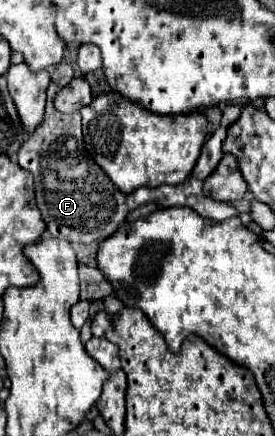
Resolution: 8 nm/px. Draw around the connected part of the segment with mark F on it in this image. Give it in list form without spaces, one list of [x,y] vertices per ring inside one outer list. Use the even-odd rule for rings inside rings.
[[[62,62],[52,70],[46,114],[44,120],[36,126],[36,130],[28,136],[24,146],[18,152],[18,164],[34,176],[36,202],[48,226],[48,234],[56,238],[66,238],[70,242],[92,244],[106,240],[106,236],[114,234],[118,226],[126,220],[126,214],[136,206],[156,200],[160,206],[188,206],[198,214],[204,214],[214,220],[226,220],[238,216],[240,212],[230,204],[218,204],[202,196],[202,188],[140,188],[134,194],[120,192],[108,176],[104,176],[102,168],[92,160],[92,156],[84,148],[80,114],[60,114],[54,108],[54,96],[60,88],[64,88],[74,76],[70,64]],[[54,166],[54,168],[52,168]]]

